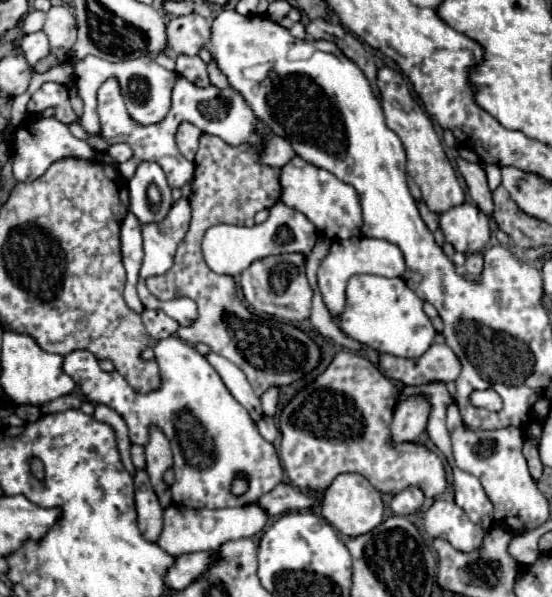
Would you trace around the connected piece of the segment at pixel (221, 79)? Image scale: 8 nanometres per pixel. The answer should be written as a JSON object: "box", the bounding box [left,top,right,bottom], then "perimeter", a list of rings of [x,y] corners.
{"box":[209,60,229,88],"perimeter":[[[215,60],[209,62],[209,78],[211,78],[211,84],[217,84],[217,88],[225,88],[225,86],[229,86],[227,76],[219,70],[219,66],[217,66]]]}

